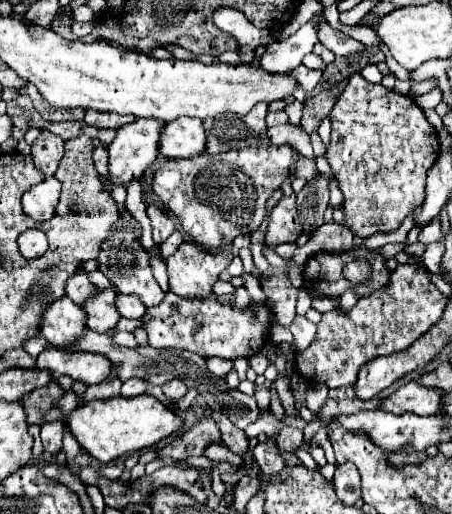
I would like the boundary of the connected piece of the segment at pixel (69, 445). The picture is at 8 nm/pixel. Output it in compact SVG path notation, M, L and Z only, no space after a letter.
M68 429L65 430L63 436L63 445L62 450L65 451L67 456L67 465L73 470L74 474L76 475L76 470L80 467L77 465L73 459L74 457L81 451L81 447L79 446L78 442L72 436Z

